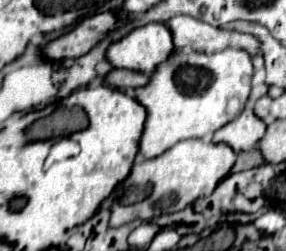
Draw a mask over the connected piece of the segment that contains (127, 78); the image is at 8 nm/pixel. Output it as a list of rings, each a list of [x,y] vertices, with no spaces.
[[[122,68],[122,70],[112,70],[112,72],[106,76],[106,80],[110,82],[112,88],[130,94],[130,92],[136,90],[136,88],[146,86],[146,84],[150,82],[150,76],[138,74],[138,72],[132,72],[132,70],[124,70],[124,68]]]

